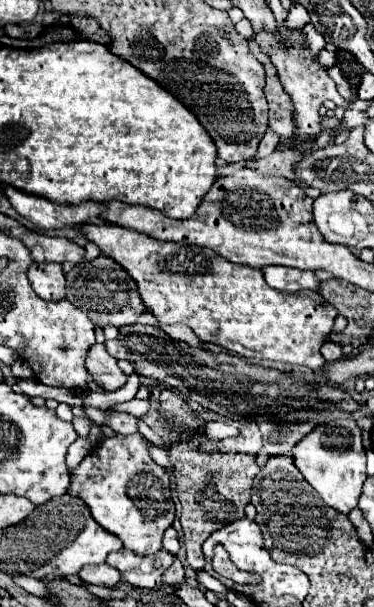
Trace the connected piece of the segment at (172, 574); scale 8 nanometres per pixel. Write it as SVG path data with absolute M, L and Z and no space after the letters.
M176 559L170 566L170 569L162 575L162 579L168 583L168 585L182 585L186 581L186 575L184 575L184 567L182 563Z

